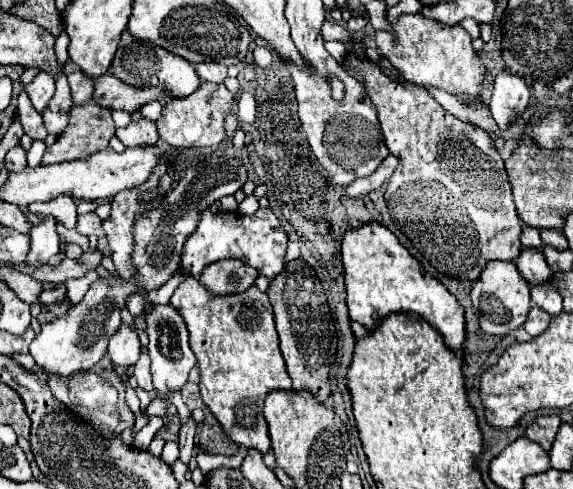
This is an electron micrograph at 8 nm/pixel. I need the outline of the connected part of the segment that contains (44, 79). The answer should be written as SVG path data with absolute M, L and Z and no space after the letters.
M40 72L26 88L24 88L32 100L32 106L38 114L44 112L44 108L48 106L48 100L54 94L54 78L48 76L46 72Z

